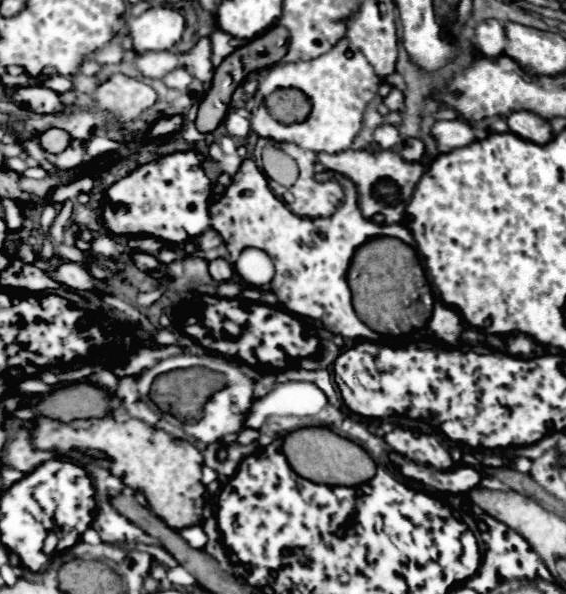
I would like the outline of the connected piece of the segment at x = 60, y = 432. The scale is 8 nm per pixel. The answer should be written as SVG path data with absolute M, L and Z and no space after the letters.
M115 413L99 419L79 419L79 421L55 421L51 417L41 417L35 421L33 443L45 451L57 451L59 455L69 455L71 451L89 449L109 449L105 455L111 461L109 471L121 477L131 489L139 489L151 511L161 517L171 529L181 531L185 527L201 525L205 507L205 485L201 483L203 455L199 449L181 439L173 439L161 429L155 429L139 419L125 417L117 419Z

